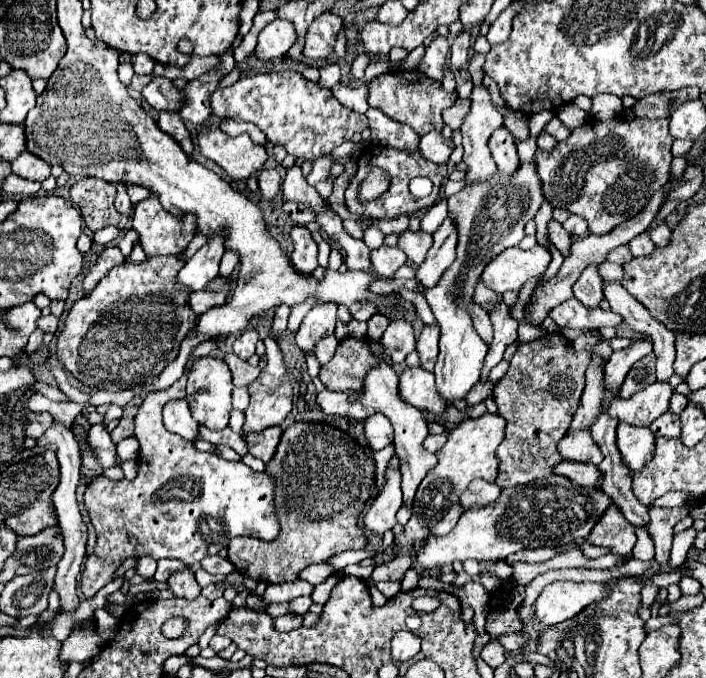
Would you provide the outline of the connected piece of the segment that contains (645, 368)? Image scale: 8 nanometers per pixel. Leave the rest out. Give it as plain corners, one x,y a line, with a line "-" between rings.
653,353
645,355
643,359
639,359
639,361
631,367
631,371
627,373
627,379
625,379
619,395
621,395
623,399
629,399
629,397
633,397
637,391
649,387
649,385
655,381
655,363
657,363
657,357
655,357

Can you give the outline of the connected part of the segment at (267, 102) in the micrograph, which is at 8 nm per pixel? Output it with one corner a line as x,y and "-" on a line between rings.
289,69
279,73
241,77
231,87
217,89
211,95
211,109
219,119
231,117
259,125
269,143
283,145
287,153
301,157
303,161
315,161
317,157
331,153
335,147
349,141
355,133
361,133
369,127
369,119
341,105
333,97
331,89
323,89
319,83
307,81
301,73

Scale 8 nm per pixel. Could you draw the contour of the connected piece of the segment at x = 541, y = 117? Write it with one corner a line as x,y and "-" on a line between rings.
542,110
531,115
529,119
530,137
538,136
545,125
553,118
553,113
548,110

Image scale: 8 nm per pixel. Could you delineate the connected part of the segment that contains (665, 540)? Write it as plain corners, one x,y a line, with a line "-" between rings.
649,507
649,523
647,531
655,543
655,559
661,563
663,573
673,571
669,567
669,553
673,545
673,527
687,515
687,509
681,511
671,511
665,507

